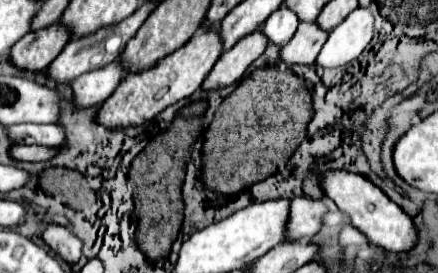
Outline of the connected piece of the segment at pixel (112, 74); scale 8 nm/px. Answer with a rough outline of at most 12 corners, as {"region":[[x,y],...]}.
{"region":[[119,62],[71,82],[77,110],[105,102],[123,80]]}

